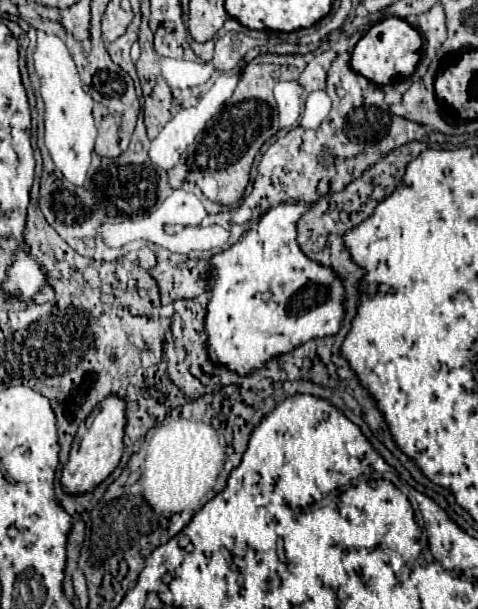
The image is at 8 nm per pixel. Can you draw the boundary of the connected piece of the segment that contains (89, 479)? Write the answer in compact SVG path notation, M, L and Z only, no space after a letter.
M109 394L103 402L99 402L93 412L81 422L77 430L77 438L73 440L69 462L63 468L63 488L67 492L79 494L79 492L89 492L97 484L101 484L119 464L121 454L123 454L123 432L125 432L125 400L119 398L117 394Z

